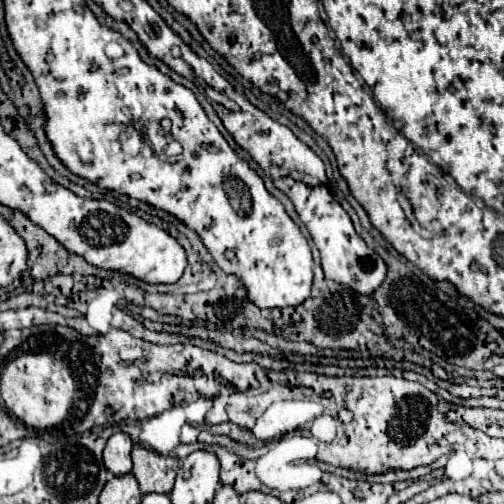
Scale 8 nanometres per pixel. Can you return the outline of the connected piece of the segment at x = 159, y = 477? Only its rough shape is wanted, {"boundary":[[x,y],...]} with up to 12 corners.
{"boundary":[[137,444],[131,474],[143,494],[171,492],[179,460]]}

